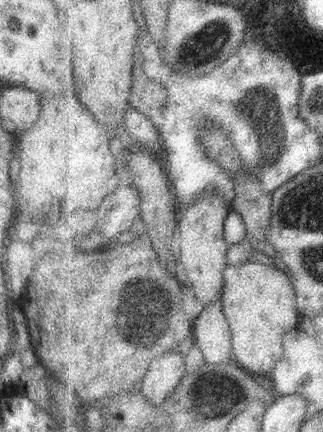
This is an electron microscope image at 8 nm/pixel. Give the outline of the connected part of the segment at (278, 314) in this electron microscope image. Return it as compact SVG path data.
M249 261L243 266L230 265L225 271L226 285L222 292L224 311L234 334L235 361L265 381L284 359L285 334L300 325L301 311L298 290L289 272L275 265Z

